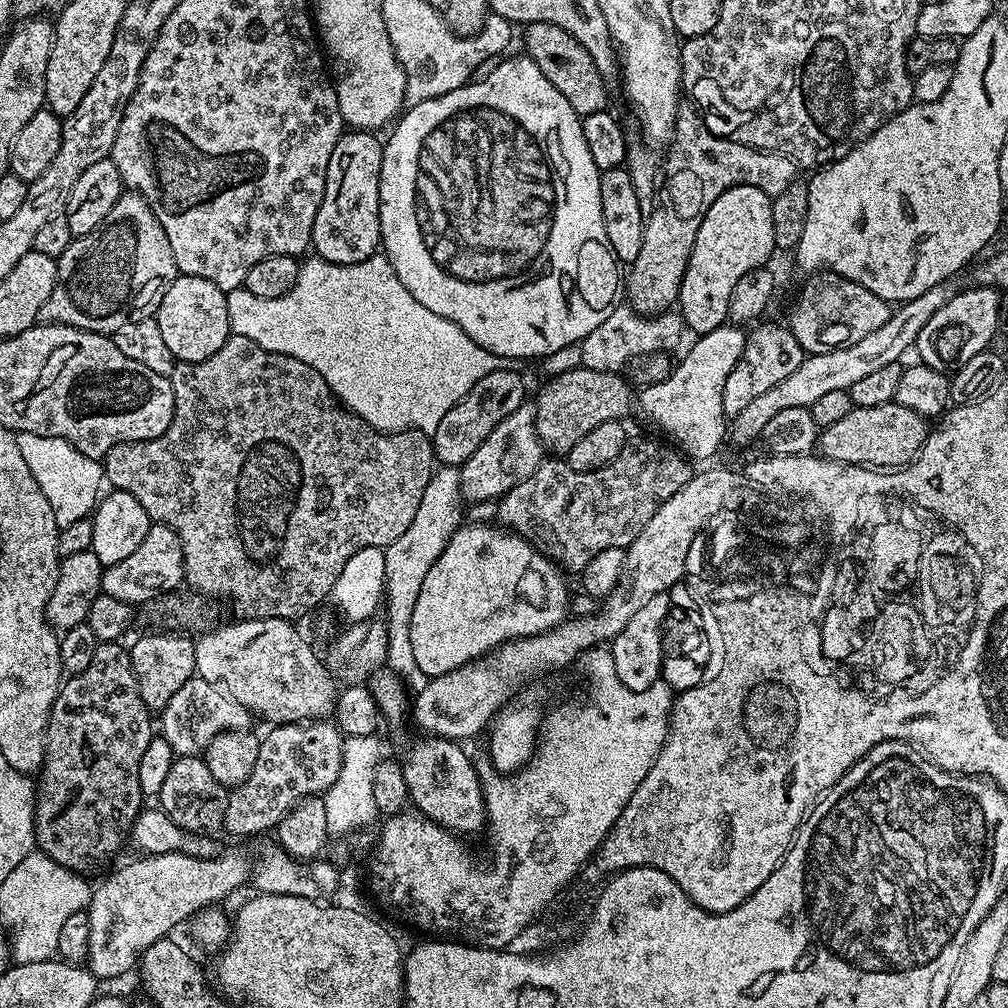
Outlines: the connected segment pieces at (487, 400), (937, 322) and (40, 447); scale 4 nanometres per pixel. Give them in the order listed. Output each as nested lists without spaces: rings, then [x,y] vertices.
[[[515,367],[499,368],[494,370],[494,374],[486,374],[486,378],[482,378],[482,382],[478,382],[474,390],[466,394],[466,398],[450,406],[450,411],[442,418],[442,422],[438,422],[438,430],[430,433],[432,453],[441,465],[465,464],[474,454],[474,450],[478,450],[478,446],[486,442],[490,430],[494,430],[494,426],[502,422],[502,418],[514,414],[514,410],[518,410],[518,406],[525,403],[524,380],[516,371]]]
[[[992,286],[971,287],[965,292],[957,291],[956,296],[950,298],[950,302],[946,302],[946,306],[942,306],[942,310],[938,310],[938,314],[934,314],[934,318],[930,318],[930,322],[926,322],[926,326],[922,326],[922,334],[918,334],[914,349],[915,355],[920,355],[917,356],[919,363],[930,366],[939,372],[951,374],[966,362],[970,362],[970,358],[974,358],[974,354],[985,351],[991,345],[988,343],[998,336],[1001,293]]]
[[[29,432],[16,433],[18,450],[22,453],[22,459],[25,460],[26,466],[30,469],[30,474],[34,474],[34,482],[38,482],[42,494],[46,494],[46,502],[50,502],[50,510],[54,510],[54,522],[59,529],[71,526],[73,522],[86,520],[95,512],[98,501],[101,499],[100,483],[105,483],[106,477],[101,461],[90,458],[82,454],[68,440],[62,438],[50,438],[49,436],[39,436]]]

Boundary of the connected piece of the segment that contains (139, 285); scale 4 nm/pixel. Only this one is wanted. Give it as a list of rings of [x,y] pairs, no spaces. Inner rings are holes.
[[[124,190],[103,222],[90,234],[73,238],[56,260],[56,285],[42,306],[40,320],[111,334],[126,322],[155,317],[177,275],[174,251],[154,210],[139,193]]]

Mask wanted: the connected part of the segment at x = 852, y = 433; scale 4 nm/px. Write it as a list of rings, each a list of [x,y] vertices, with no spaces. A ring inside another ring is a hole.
[[[895,402],[882,406],[852,407],[834,426],[818,436],[818,452],[825,460],[843,464],[862,464],[877,470],[895,470],[911,464],[930,431],[929,421],[907,406]]]

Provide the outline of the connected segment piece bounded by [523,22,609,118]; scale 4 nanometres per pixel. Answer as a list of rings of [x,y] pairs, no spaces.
[[[534,22],[523,29],[523,51],[546,74],[546,79],[554,85],[554,90],[574,106],[580,117],[598,114],[605,111],[608,105],[608,88],[605,77],[600,75],[598,66],[594,66],[594,58],[586,54],[586,46],[574,38],[574,34],[566,34],[562,26],[554,26],[550,22]]]

